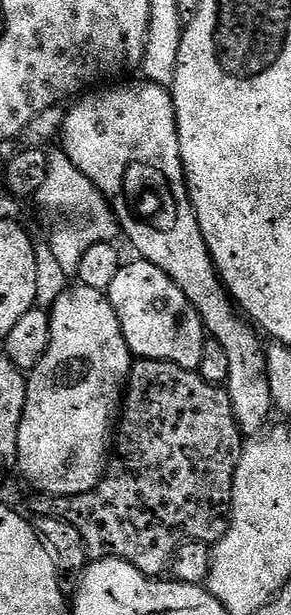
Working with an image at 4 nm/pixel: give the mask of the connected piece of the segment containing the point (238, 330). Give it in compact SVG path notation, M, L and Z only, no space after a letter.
M139 81L124 82L121 86L108 86L105 90L96 90L93 94L85 93L80 96L85 98L77 97L71 103L73 106L67 107L64 116L63 153L67 154L77 170L81 170L96 189L110 200L119 229L123 236L125 234L132 241L133 248L140 253L137 255L143 261L162 268L162 272L166 272L166 276L170 276L170 280L174 280L174 284L178 284L178 288L186 292L186 300L190 300L190 304L194 304L194 308L200 313L205 331L216 338L226 350L229 360L226 389L241 431L248 436L259 435L266 424L264 414L274 410L267 374L265 343L260 343L261 335L257 327L233 302L232 295L220 279L220 271L212 263L208 245L202 236L198 216L188 195L188 181L184 178L184 165L178 144L176 109L171 89L162 82Z

